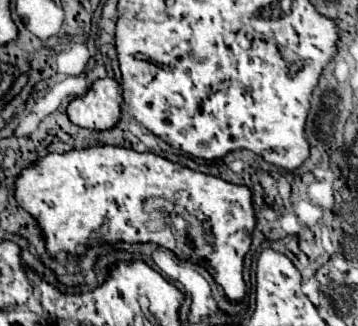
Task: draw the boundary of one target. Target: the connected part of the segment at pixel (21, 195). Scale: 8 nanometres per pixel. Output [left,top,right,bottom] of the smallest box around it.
[16,146,256,300]

